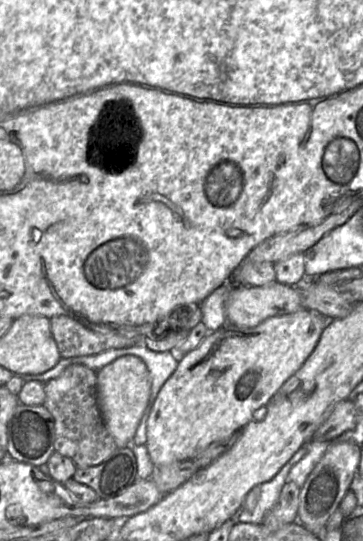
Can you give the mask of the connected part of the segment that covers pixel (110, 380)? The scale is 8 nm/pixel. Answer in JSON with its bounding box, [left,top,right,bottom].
[96,355,151,448]

